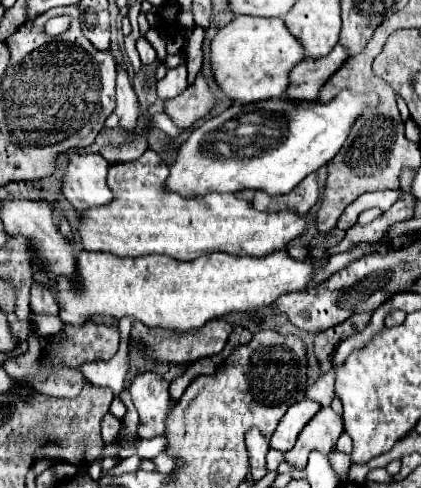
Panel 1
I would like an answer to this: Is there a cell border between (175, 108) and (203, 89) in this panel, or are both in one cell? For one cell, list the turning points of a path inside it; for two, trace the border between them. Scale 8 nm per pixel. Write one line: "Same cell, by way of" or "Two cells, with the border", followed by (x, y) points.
Same cell, by way of (196, 102)

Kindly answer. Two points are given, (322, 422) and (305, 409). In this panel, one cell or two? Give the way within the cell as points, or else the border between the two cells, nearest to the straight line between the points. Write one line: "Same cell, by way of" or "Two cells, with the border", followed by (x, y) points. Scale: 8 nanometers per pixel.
Two cells, with the border (284, 452), (293, 449), (299, 433), (322, 407)

